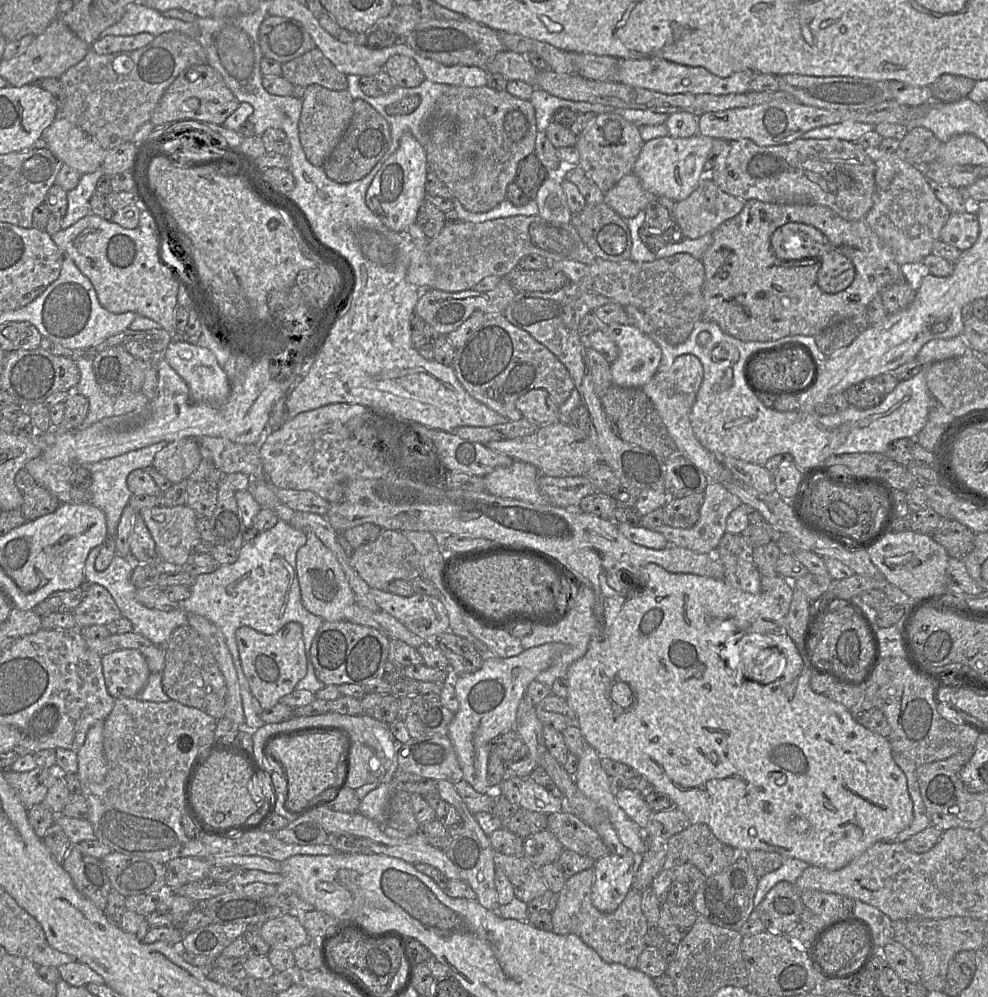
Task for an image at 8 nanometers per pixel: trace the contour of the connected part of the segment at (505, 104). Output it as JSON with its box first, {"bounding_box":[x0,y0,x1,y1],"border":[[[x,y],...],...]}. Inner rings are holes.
{"bounding_box":[419,86,537,213],"border":[[[451,86],[437,100],[432,112],[428,115],[425,122],[420,126],[419,142],[426,151],[426,156],[429,161],[428,172],[429,167],[431,169],[435,169],[440,176],[440,180],[446,184],[452,195],[460,201],[466,210],[473,213],[484,213],[492,210],[500,202],[506,199],[507,186],[510,183],[514,183],[515,175],[520,162],[534,152],[537,132],[535,110],[530,100],[522,100],[512,96],[506,91],[497,91],[487,86]]]}

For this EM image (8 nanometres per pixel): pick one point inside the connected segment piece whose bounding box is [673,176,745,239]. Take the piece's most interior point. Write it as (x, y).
(707, 207)

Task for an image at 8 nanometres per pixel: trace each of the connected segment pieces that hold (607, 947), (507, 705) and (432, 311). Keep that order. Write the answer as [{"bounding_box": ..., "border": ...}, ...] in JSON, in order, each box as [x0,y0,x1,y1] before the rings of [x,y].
[{"bounding_box":[551,868,650,968],"border":[[[593,868],[585,869],[566,879],[558,892],[557,905],[551,911],[552,932],[575,934],[593,948],[606,962],[636,968],[637,959],[646,948],[645,935],[650,927],[641,904],[641,891],[631,888],[616,910],[603,913],[591,902]]]},{"bounding_box":[447,643,564,792],"border":[[[547,643],[514,657],[487,656],[478,671],[453,678],[459,710],[448,727],[447,736],[456,751],[463,779],[476,792],[492,791],[487,780],[490,744],[504,731],[514,729],[517,709],[528,685],[553,663],[561,649],[564,649],[562,643]]]},{"bounding_box":[415,278,516,336],"border":[[[501,278],[498,285],[487,292],[478,292],[473,289],[460,292],[445,292],[434,288],[423,289],[415,306],[415,314],[440,335],[447,336],[475,312],[482,312],[487,316],[503,314],[516,292],[505,278]]]}]

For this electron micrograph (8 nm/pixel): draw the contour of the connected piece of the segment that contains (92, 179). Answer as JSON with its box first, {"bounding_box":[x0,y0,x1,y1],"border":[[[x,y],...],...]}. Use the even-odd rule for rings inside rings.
{"bounding_box":[61,167,104,229],"border":[[[99,167],[92,173],[82,174],[77,186],[67,192],[67,212],[61,221],[61,229],[66,229],[91,213],[90,198],[96,192],[98,179],[104,175]]]}

